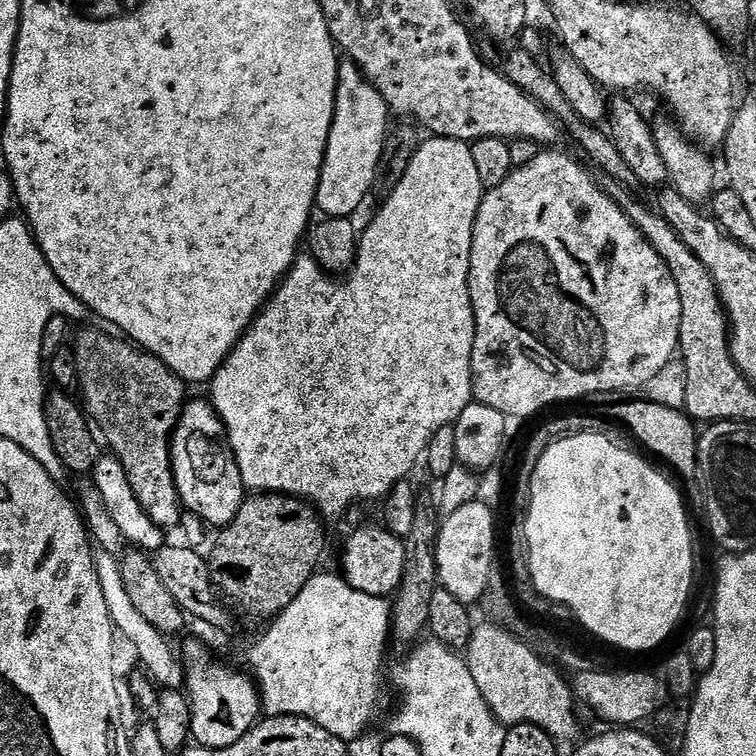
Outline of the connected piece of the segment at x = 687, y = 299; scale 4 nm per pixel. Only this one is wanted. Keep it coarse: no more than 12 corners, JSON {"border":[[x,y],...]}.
{"border":[[669,224],[639,225],[680,295],[692,380],[741,380],[721,293]]}

